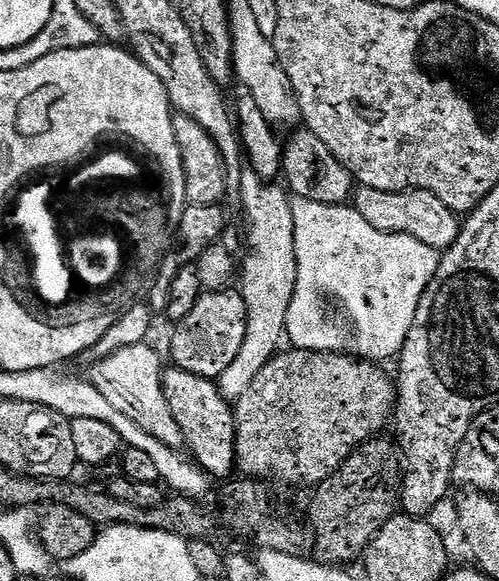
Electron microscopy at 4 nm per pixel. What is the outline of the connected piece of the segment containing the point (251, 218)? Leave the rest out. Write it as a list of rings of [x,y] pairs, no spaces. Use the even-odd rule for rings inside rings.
[[[251,170],[241,173],[239,203],[245,207],[245,224],[249,227],[249,253],[239,268],[239,291],[247,306],[247,338],[239,350],[239,358],[223,370],[219,377],[220,392],[230,402],[235,402],[255,382],[259,370],[277,355],[286,339],[285,323],[297,281],[295,258],[295,218],[293,200],[284,187],[259,178]]]

